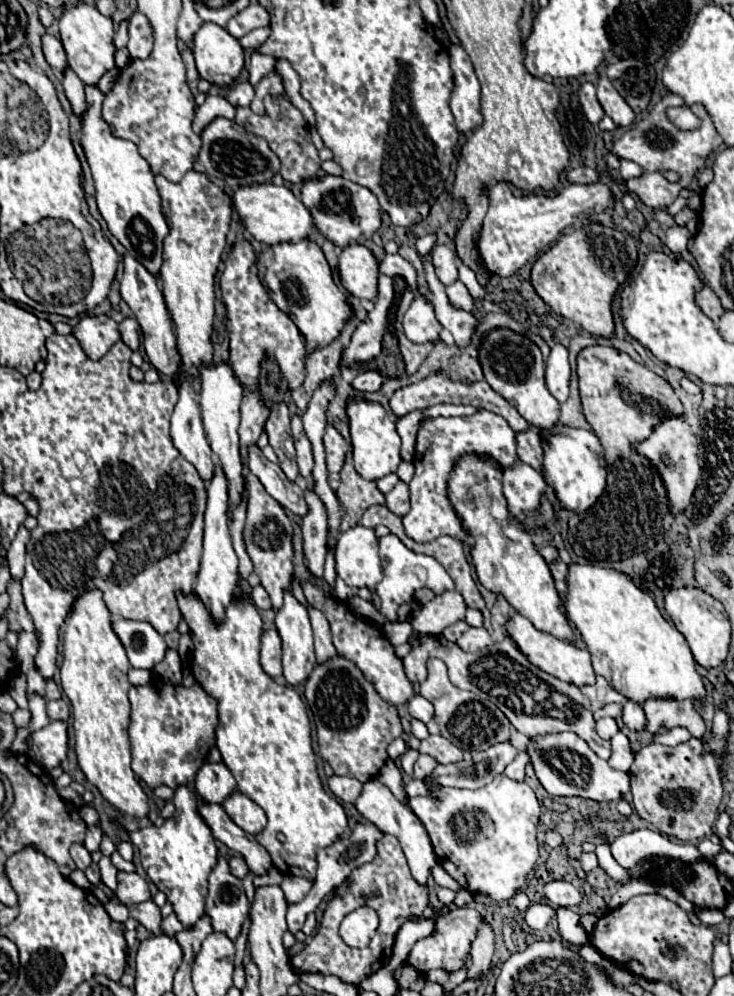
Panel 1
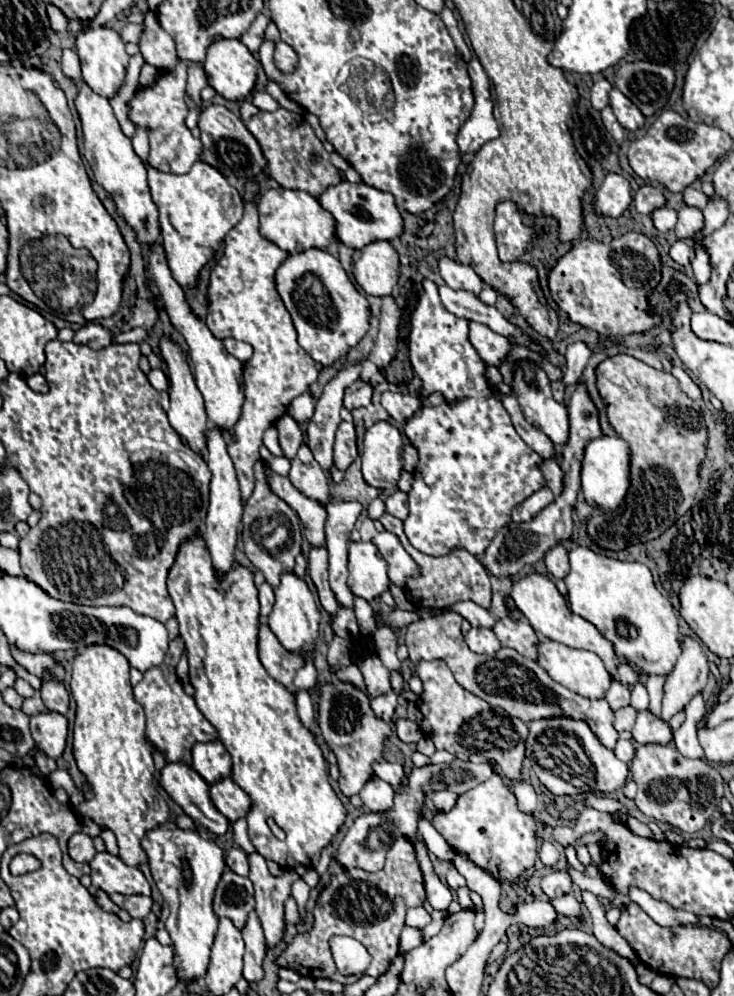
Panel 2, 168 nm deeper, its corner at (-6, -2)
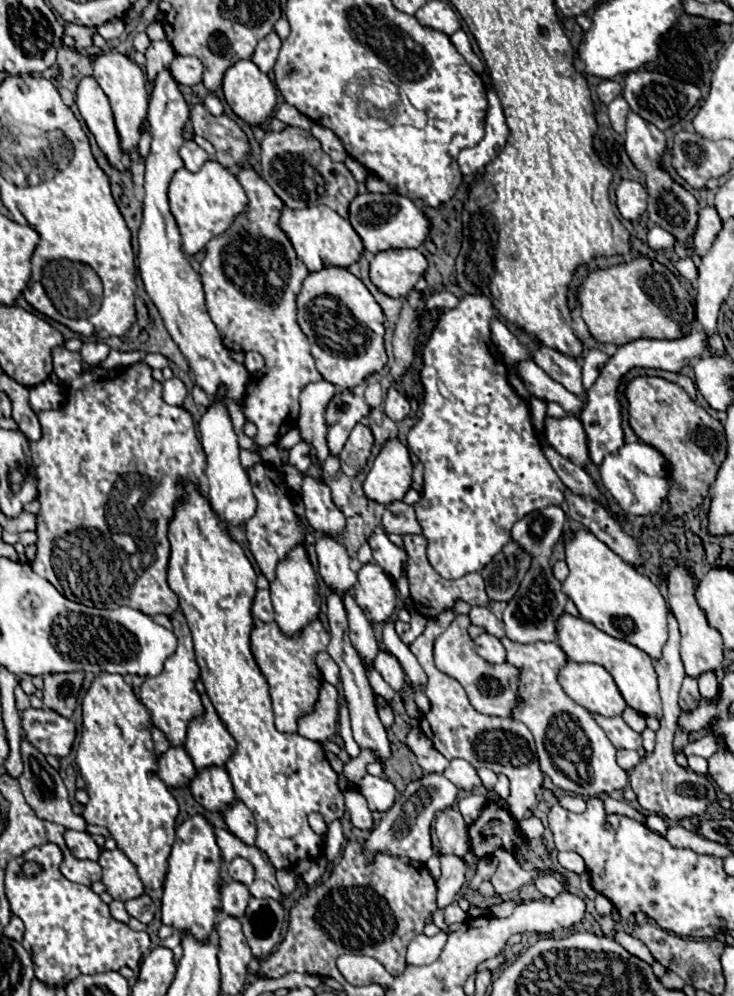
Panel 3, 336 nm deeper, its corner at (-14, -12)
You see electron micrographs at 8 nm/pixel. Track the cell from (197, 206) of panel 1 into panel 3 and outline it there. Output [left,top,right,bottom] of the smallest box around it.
[168,161,248,255]

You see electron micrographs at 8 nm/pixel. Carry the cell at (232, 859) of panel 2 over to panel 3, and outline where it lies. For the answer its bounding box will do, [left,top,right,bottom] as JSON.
[228,857,254,885]

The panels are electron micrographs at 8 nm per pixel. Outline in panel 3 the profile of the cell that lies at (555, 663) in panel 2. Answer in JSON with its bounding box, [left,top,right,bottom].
[558,661,626,717]

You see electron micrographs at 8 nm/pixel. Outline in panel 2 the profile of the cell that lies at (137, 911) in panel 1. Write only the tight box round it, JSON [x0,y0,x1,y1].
[110,893,152,919]

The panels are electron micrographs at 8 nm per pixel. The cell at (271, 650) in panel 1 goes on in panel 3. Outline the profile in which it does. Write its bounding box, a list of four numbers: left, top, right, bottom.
[250,619,330,733]

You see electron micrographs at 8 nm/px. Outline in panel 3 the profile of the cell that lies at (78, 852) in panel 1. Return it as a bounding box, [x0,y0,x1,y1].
[64,829,100,861]

